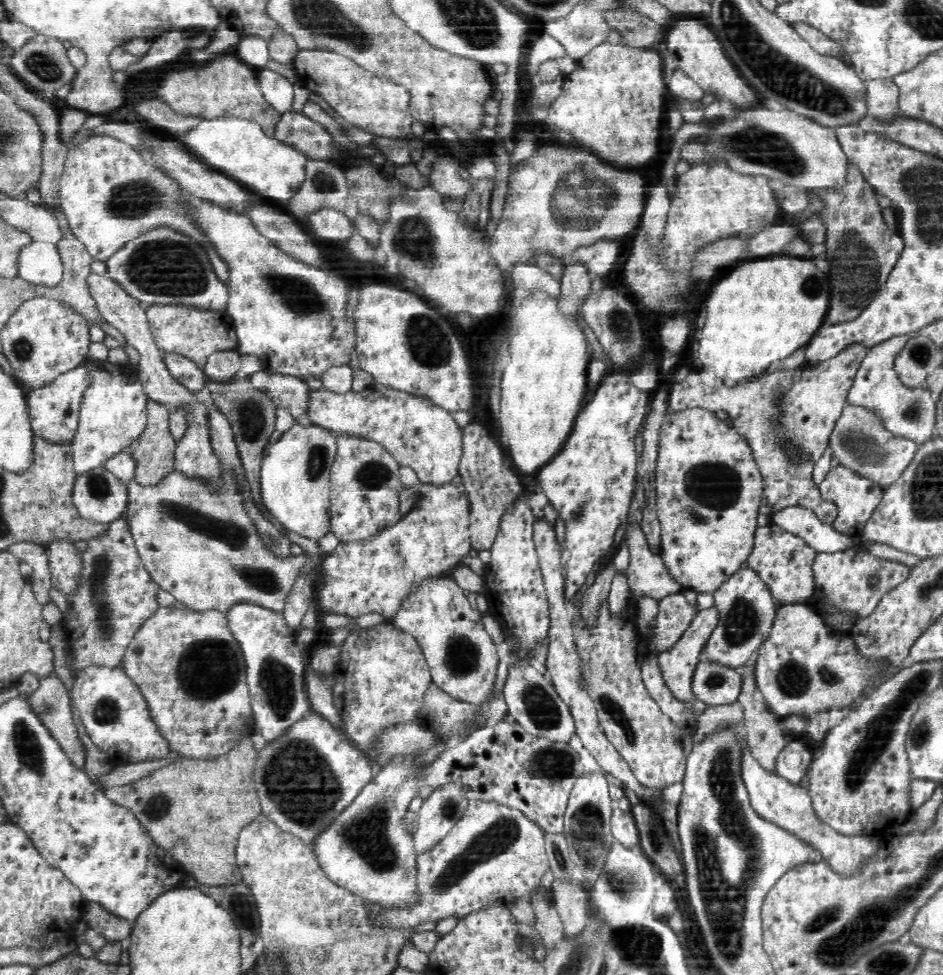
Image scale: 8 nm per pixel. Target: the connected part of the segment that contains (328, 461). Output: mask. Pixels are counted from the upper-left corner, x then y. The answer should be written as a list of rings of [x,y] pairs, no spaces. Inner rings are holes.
[[[294,421],[289,430],[274,441],[263,458],[261,465],[260,494],[263,498],[263,506],[268,509],[276,521],[282,524],[283,530],[318,540],[327,532],[330,532],[330,508],[331,508],[331,483],[330,474],[333,462],[337,454],[337,434],[330,429],[312,424],[310,421]]]

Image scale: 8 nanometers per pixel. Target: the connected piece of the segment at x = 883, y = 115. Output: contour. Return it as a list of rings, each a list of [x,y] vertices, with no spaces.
[[[883,78],[864,82],[865,104],[868,116],[880,118],[881,124],[897,122],[901,110],[899,107],[898,85],[894,79]]]

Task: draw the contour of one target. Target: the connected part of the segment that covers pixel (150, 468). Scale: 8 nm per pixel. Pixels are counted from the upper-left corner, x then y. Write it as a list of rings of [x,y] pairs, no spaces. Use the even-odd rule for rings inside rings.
[[[149,399],[147,409],[148,424],[146,424],[145,432],[127,448],[130,451],[130,455],[134,456],[134,459],[137,460],[137,473],[134,474],[133,481],[141,488],[158,484],[172,470],[175,470],[174,458],[177,441],[172,437],[169,429],[170,407],[157,403],[154,399]]]

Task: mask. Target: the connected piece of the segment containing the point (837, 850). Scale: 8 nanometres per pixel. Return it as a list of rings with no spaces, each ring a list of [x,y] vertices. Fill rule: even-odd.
[[[747,742],[744,748],[744,757],[741,758],[741,777],[749,791],[750,804],[758,814],[795,834],[798,838],[812,843],[821,851],[822,860],[828,862],[834,870],[840,871],[840,873],[851,873],[877,849],[880,834],[848,836],[840,834],[828,826],[815,813],[809,790],[798,784],[792,784],[789,780],[783,779],[775,773],[764,770],[756,758],[752,756]]]

